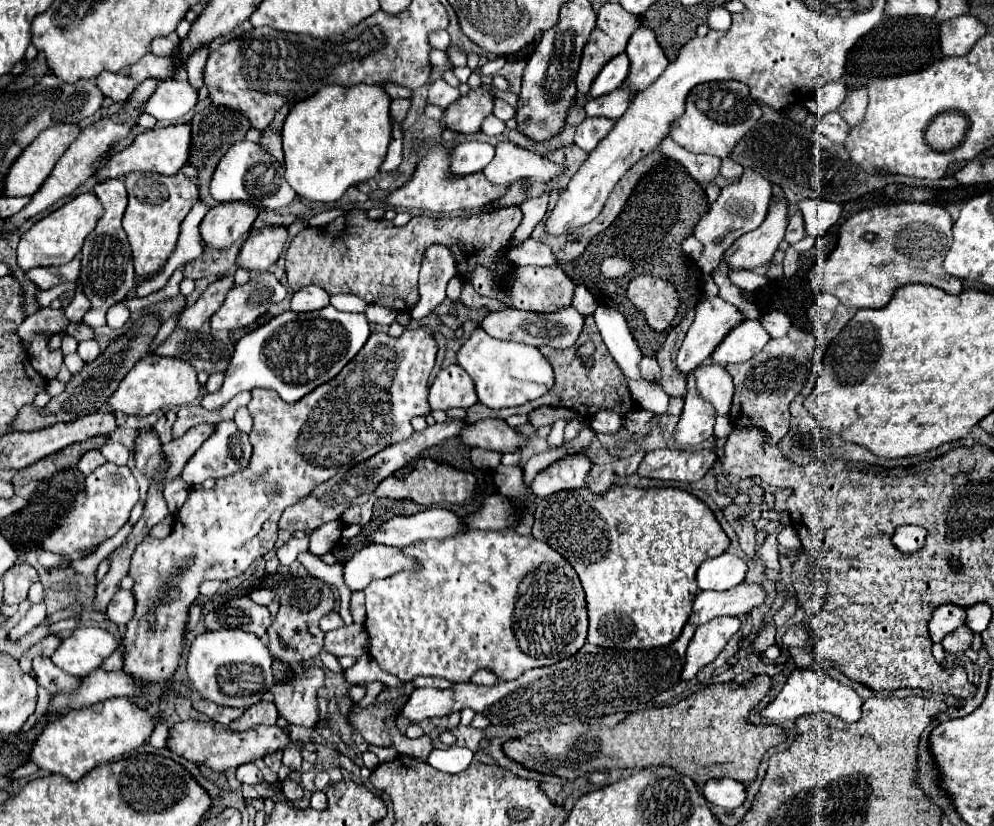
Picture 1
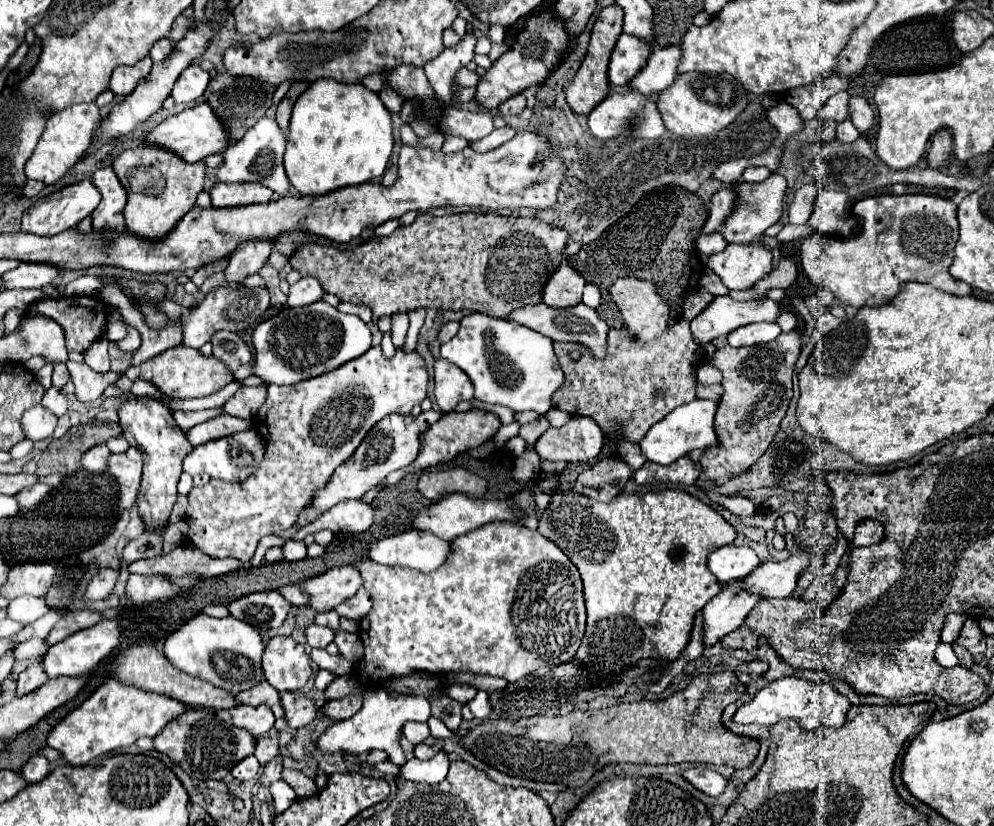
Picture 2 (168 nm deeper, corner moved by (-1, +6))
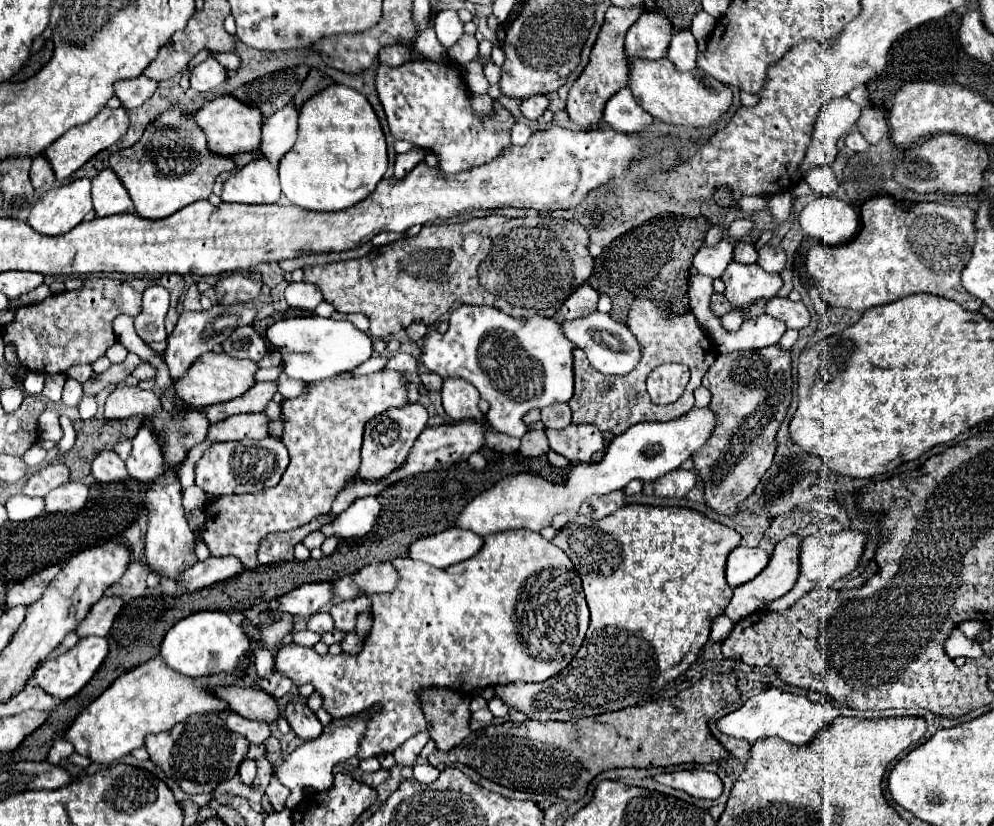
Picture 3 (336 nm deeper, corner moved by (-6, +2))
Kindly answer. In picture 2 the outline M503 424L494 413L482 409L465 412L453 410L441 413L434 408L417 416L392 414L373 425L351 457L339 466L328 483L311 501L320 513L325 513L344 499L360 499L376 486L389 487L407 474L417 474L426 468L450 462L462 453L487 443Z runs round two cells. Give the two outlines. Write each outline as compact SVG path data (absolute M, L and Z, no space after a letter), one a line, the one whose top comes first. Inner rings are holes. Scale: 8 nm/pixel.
M432 408L429 411L420 412L417 416L392 414L378 421L351 457L335 470L328 485L318 490L311 501L311 507L320 513L325 513L344 499L363 498L365 493L379 486L381 481L389 476L389 473L406 468L416 460L421 449L422 433L442 416L443 413Z
M472 408L465 412L453 410L443 414L438 421L435 421L433 425L430 425L430 427L422 433L421 449L416 456L416 460L410 465L407 465L406 468L389 473L389 476L385 477L385 480L382 480L379 484L380 488L399 483L407 474L417 474L417 472L423 472L423 470L426 470L428 467L430 468L459 458L462 453L469 451L469 449L474 449L479 445L487 443L502 425L496 414L490 413L490 411L482 411L482 409Z

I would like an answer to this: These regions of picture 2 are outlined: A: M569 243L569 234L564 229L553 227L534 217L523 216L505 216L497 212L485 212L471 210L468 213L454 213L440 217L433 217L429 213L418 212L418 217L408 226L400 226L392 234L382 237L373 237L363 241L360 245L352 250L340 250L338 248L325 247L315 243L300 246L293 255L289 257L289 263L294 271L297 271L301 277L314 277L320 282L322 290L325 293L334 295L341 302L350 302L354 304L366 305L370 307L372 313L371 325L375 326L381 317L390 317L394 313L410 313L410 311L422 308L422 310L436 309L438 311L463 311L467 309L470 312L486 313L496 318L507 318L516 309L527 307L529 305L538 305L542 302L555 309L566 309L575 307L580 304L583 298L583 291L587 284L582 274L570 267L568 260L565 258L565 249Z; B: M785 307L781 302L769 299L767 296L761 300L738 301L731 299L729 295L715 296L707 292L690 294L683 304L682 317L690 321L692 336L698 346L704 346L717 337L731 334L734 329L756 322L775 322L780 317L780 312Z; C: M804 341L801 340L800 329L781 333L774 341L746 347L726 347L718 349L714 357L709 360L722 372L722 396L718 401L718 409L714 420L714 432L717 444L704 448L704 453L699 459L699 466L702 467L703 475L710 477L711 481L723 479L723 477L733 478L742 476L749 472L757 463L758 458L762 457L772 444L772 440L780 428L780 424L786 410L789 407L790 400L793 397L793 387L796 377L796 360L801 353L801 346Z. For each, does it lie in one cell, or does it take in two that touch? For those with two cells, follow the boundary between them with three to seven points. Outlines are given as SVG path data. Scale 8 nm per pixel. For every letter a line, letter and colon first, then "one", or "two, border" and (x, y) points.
A: two, border (566, 260), (546, 281), (542, 289), (541, 299), (543, 301)
B: two, border (715, 296), (703, 309), (691, 322)
C: one

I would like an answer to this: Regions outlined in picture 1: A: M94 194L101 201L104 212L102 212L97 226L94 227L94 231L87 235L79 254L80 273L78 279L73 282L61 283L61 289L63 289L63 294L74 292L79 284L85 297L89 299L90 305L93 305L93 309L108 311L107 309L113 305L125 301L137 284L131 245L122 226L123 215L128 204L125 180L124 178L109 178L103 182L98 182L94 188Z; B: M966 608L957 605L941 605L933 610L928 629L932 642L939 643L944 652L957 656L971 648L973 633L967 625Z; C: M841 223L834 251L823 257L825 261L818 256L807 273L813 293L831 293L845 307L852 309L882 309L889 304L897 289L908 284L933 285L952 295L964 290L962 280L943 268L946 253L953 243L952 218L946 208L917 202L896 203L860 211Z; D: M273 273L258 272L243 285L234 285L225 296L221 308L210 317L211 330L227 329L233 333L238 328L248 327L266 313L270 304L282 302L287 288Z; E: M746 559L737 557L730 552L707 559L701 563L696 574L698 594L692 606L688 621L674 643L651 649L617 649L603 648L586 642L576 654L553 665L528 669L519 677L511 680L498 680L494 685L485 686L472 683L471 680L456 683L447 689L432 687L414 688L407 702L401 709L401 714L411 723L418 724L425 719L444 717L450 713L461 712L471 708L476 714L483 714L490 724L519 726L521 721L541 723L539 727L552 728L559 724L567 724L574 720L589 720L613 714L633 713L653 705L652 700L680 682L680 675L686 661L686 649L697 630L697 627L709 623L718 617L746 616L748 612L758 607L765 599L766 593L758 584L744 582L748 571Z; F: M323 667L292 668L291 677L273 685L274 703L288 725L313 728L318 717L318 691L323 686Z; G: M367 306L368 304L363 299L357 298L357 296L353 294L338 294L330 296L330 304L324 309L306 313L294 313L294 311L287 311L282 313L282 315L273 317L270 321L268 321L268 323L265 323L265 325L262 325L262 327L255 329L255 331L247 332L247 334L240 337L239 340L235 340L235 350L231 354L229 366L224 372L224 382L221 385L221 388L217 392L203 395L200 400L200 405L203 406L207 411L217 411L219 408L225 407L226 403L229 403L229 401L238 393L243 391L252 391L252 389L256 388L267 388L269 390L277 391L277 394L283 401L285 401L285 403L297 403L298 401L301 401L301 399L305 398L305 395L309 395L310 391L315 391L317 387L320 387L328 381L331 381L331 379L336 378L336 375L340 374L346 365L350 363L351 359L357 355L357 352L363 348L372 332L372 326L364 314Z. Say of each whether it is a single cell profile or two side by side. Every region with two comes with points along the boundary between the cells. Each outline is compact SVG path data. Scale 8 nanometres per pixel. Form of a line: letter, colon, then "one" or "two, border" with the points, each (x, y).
A: one
B: two, border (963, 624), (952, 630), (940, 643)
C: one
D: one
E: two, border (743, 582), (725, 590), (709, 589), (698, 592)
F: one
G: two, border (329, 304), (344, 311), (363, 313)

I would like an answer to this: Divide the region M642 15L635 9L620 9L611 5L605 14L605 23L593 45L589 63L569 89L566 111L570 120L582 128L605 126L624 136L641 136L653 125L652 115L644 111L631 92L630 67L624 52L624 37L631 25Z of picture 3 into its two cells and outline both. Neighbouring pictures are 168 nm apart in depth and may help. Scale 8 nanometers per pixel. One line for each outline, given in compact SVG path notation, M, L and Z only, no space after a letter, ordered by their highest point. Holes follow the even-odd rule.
M613 4L607 9L605 23L592 47L589 63L569 89L566 111L570 120L576 125L589 129L602 126L603 110L608 99L630 85L630 67L624 52L624 37L640 15L642 11L620 9Z
M624 87L610 97L603 110L603 126L624 136L641 136L653 125L652 115L644 111L630 87Z

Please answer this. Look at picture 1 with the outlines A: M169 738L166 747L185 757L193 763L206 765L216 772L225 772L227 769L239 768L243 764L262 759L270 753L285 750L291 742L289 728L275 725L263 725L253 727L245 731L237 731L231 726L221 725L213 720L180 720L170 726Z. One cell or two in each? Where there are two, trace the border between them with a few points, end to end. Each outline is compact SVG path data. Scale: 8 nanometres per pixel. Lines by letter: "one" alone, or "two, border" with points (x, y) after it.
A: one

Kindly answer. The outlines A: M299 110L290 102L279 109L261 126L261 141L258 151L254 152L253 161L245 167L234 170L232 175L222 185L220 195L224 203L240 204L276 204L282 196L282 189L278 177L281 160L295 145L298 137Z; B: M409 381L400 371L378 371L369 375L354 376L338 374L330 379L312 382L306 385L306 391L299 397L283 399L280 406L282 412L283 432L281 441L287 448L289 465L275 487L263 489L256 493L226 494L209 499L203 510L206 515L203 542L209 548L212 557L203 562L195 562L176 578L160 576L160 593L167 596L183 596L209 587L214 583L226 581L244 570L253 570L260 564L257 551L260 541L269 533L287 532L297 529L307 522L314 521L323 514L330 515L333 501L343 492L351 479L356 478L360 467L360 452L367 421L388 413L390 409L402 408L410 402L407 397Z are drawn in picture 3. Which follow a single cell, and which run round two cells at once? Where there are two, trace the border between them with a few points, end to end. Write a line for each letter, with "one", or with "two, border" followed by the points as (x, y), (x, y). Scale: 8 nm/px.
A: two, border (254, 156), (262, 156), (277, 170)
B: two, border (212, 556), (234, 556), (244, 569)

